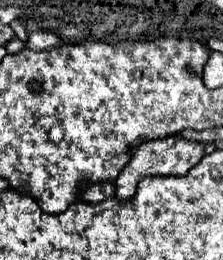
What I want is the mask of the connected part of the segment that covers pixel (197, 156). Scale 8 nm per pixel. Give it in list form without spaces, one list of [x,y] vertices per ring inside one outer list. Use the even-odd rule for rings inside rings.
[[[164,137],[164,139],[154,139],[148,143],[138,145],[134,151],[130,151],[130,159],[120,171],[120,175],[114,181],[116,187],[116,197],[118,199],[130,199],[136,191],[136,185],[142,177],[148,175],[186,175],[200,159],[204,157],[204,147],[200,143],[192,143],[180,137]]]

